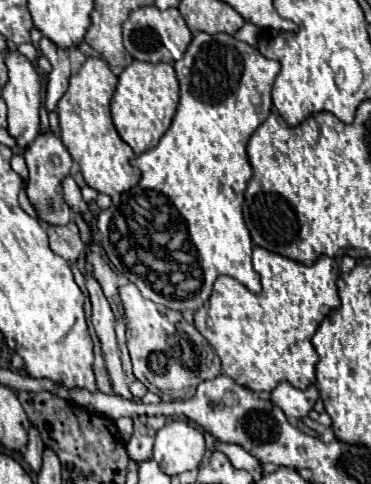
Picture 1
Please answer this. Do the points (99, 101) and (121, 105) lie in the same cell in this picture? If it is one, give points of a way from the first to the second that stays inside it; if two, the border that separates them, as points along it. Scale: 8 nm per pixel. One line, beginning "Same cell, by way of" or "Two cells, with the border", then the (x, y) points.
Two cells, with the border (117, 74), (118, 83), (110, 102), (111, 117), (120, 138), (137, 155)

